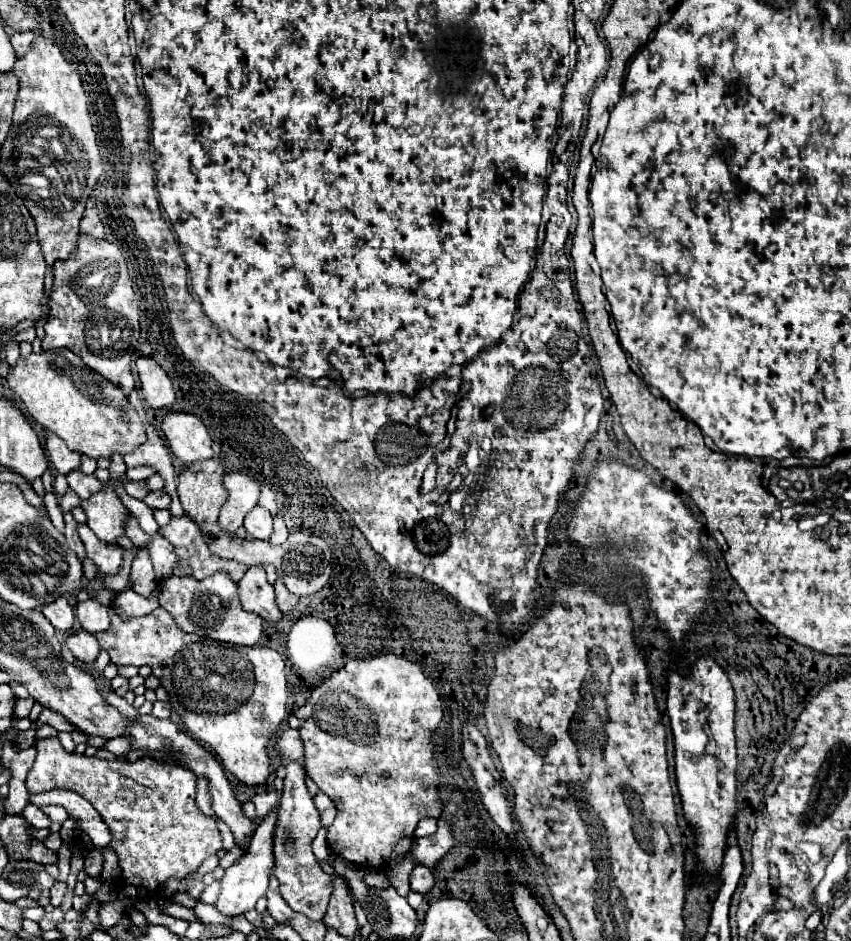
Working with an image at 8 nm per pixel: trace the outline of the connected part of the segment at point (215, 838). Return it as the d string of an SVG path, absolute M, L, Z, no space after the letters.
M57 736L51 738L41 738L35 742L37 756L35 764L27 774L27 790L29 794L39 794L39 792L49 792L53 788L65 788L73 790L85 800L93 804L93 808L99 812L101 820L109 826L111 832L111 842L107 844L119 860L121 868L121 882L127 886L139 888L139 892L153 894L157 888L161 888L167 880L183 880L189 878L199 870L205 858L217 854L223 844L221 844L221 832L217 830L217 824L211 816L205 816L199 806L195 804L195 782L197 776L191 774L191 770L167 764L163 766L161 762L155 760L137 760L137 762L127 762L127 760L99 760L99 758L87 758L79 754L69 754L63 750L61 742Z

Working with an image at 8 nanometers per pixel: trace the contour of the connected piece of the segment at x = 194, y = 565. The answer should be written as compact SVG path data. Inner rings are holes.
M183 514L181 518L179 516L171 516L169 524L165 524L165 526L159 528L159 534L165 540L169 540L171 546L175 548L175 554L177 554L175 574L177 576L193 576L197 580L203 580L205 576L211 576L215 572L227 572L233 582L239 582L243 578L243 574L247 572L247 566L245 564L239 564L239 562L233 562L233 560L225 560L225 558L219 558L219 556L211 554L205 538L203 538L203 534L199 530L199 526L187 514Z

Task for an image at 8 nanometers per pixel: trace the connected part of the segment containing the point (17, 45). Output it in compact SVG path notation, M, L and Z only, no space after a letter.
M15 32L11 36L11 46L13 46L17 58L21 58L29 50L29 46L35 42L35 38L37 38L35 32Z

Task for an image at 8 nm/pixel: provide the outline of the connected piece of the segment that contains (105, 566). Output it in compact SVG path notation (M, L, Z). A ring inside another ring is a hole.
M85 524L79 526L79 536L85 544L87 556L99 566L103 576L119 574L119 570L123 566L123 548L121 546L101 542Z

